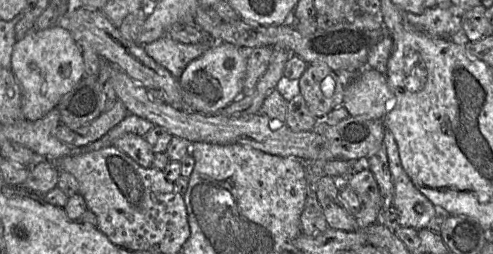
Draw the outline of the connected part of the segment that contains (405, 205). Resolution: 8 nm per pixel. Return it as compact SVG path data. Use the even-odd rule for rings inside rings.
M390 130L385 131L383 143L394 185L392 206L397 210L399 226L417 230L428 228L429 221L437 213L435 205L415 187L404 171L397 143Z

